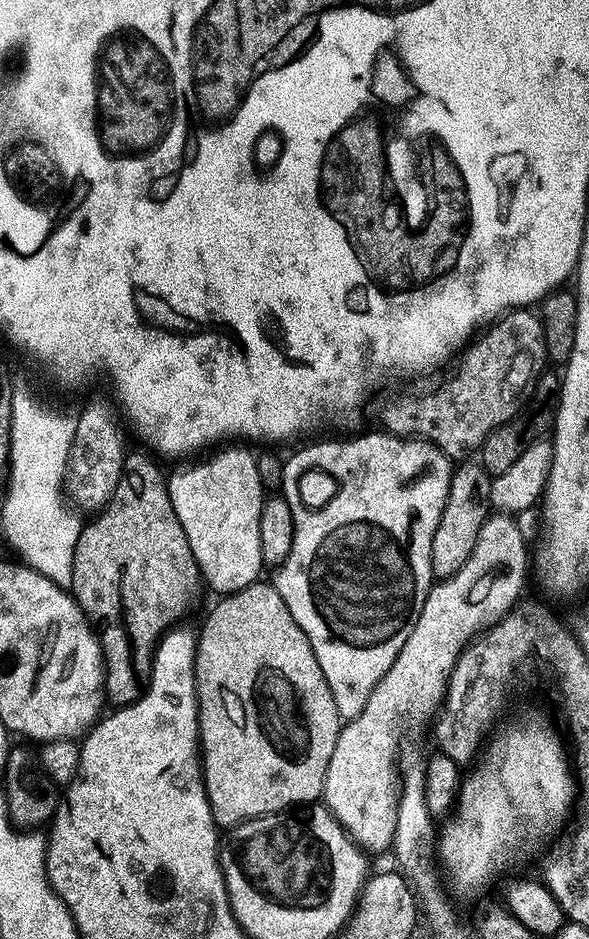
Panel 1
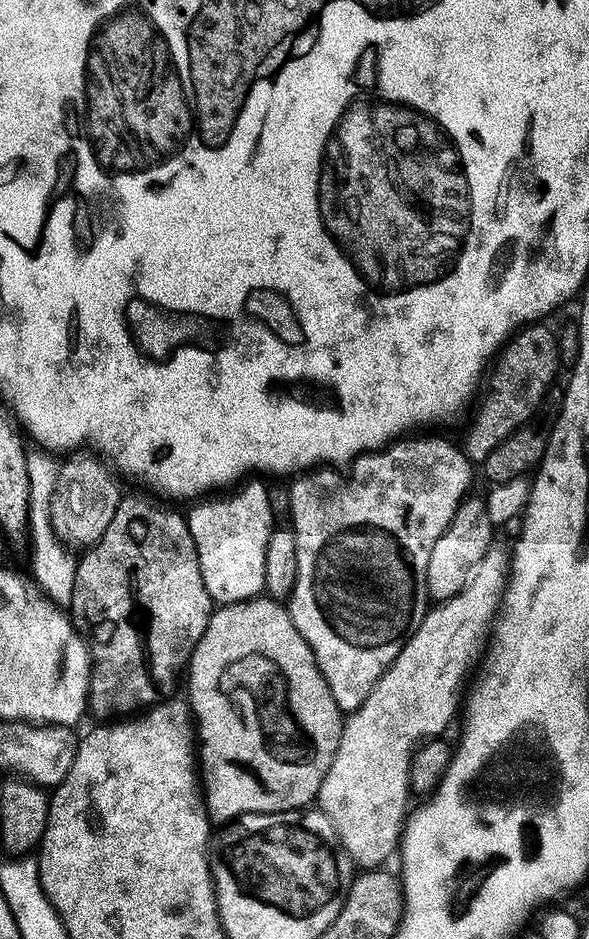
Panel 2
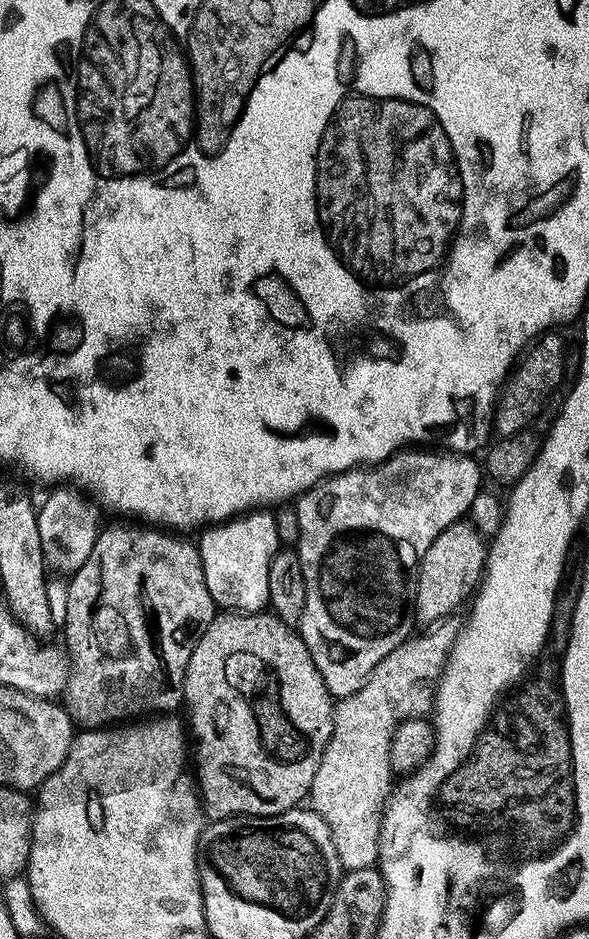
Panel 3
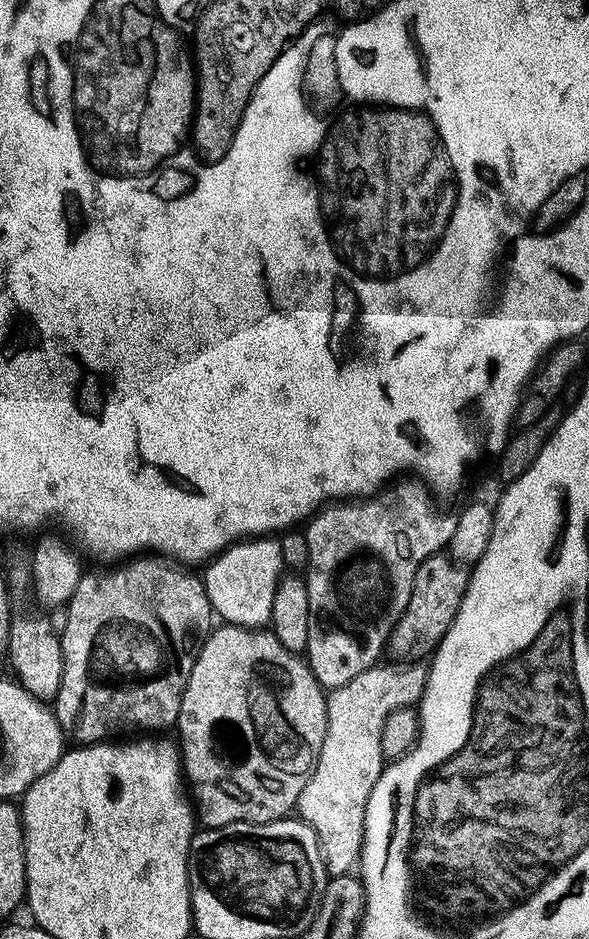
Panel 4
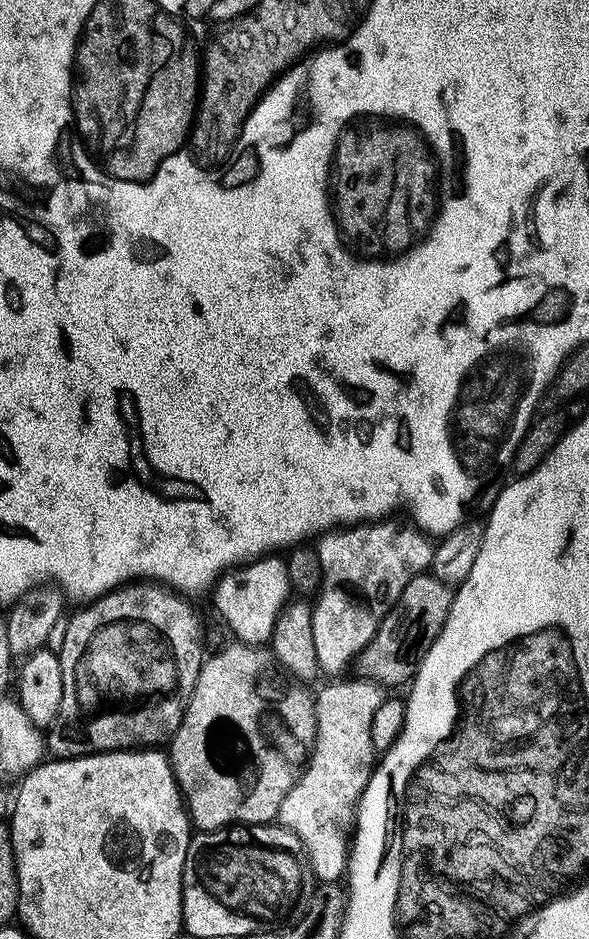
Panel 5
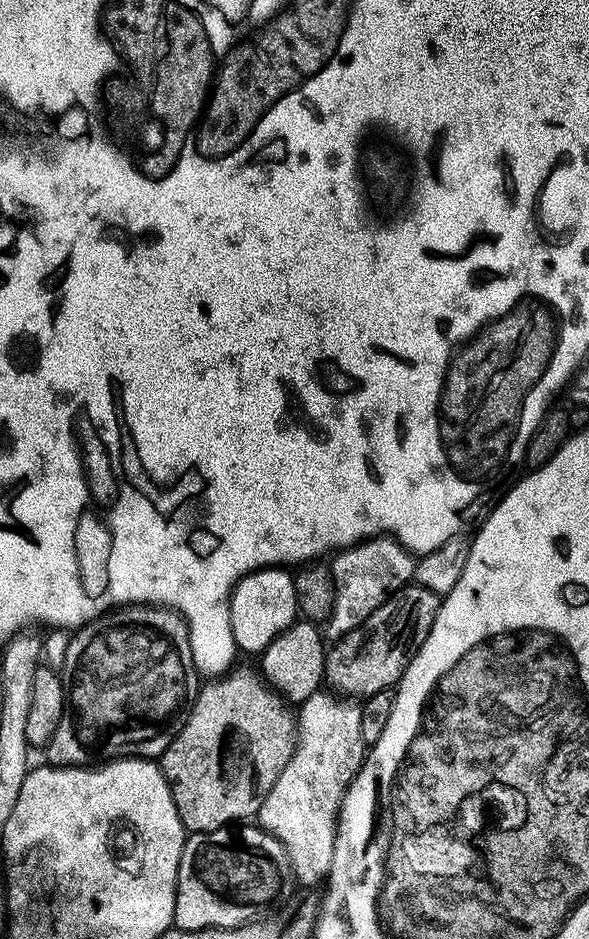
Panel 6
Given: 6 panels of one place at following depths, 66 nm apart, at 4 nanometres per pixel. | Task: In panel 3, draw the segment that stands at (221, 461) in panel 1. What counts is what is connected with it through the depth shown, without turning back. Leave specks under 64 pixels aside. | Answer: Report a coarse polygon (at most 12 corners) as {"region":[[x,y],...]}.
{"region":[[268,510],[205,527],[198,547],[217,606],[263,612],[282,547]]}

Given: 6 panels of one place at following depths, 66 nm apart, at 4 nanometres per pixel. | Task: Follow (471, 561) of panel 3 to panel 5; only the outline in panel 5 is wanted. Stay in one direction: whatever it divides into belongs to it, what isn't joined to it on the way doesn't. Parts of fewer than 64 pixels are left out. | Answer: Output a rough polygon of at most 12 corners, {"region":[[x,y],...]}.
{"region":[[410,578],[355,675],[407,685],[448,617],[453,589]]}

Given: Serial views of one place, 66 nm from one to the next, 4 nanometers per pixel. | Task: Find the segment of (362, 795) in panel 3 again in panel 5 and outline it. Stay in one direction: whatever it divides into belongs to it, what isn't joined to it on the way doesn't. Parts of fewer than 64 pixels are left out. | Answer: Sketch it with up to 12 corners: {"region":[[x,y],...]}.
{"region":[[374,680],[315,693],[316,741],[279,823],[337,883],[374,767]]}

